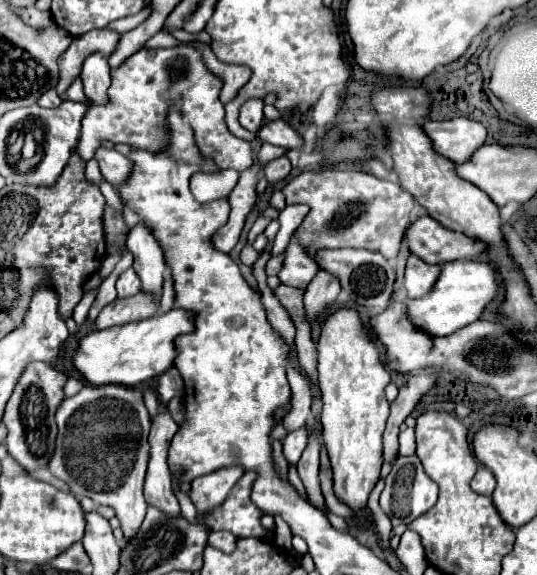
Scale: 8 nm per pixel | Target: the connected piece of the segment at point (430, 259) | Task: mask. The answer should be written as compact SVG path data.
M422 216L406 228L406 242L410 252L428 264L444 264L450 260L484 256L482 242L448 230L430 216Z

